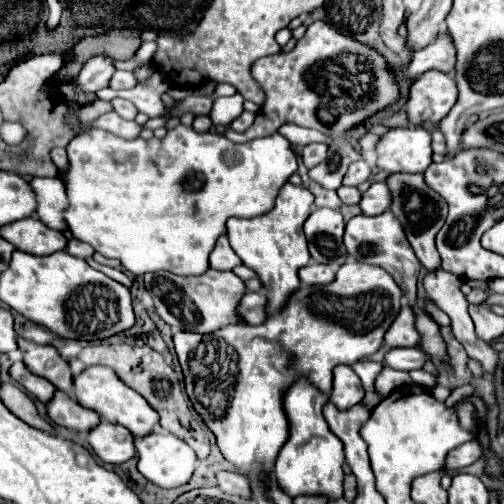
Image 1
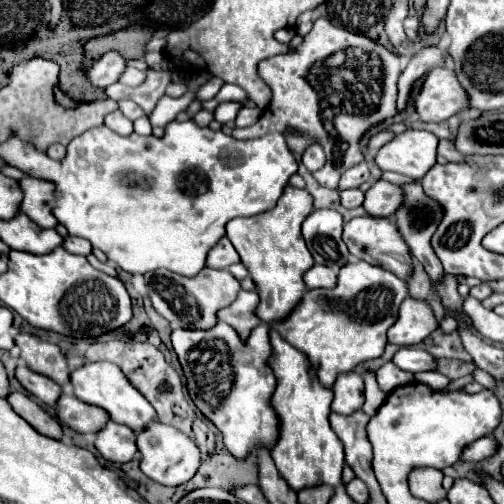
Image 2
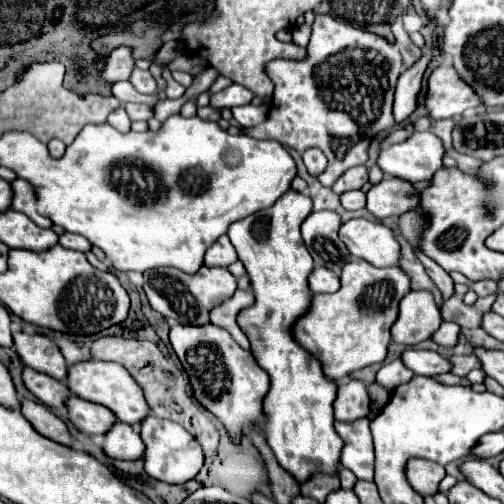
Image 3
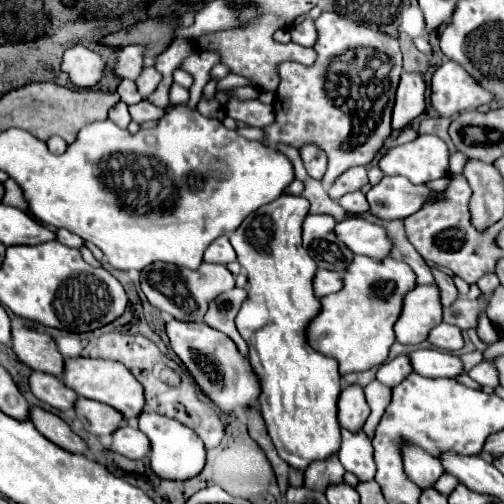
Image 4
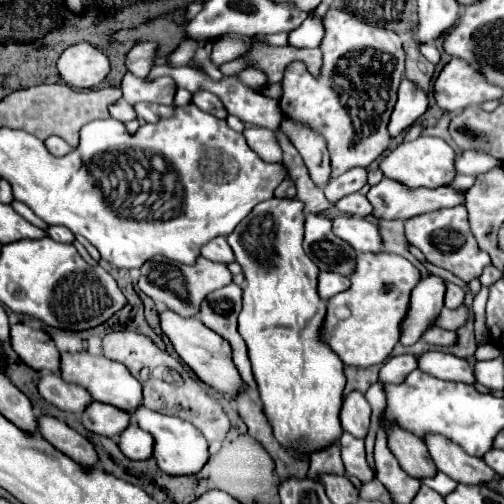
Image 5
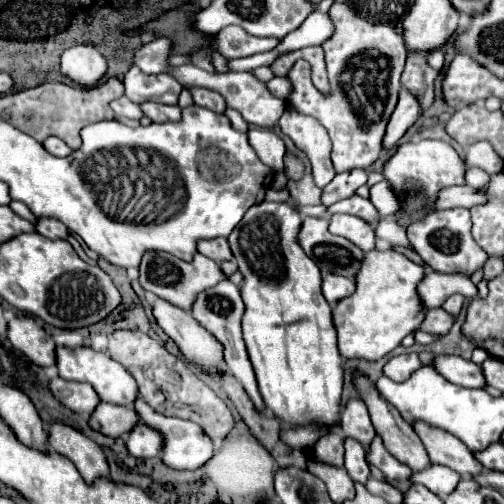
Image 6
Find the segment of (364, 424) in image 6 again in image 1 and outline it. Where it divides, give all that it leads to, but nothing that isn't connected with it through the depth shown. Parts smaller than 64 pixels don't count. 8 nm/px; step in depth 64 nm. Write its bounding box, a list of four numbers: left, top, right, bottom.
[330,366,364,410]

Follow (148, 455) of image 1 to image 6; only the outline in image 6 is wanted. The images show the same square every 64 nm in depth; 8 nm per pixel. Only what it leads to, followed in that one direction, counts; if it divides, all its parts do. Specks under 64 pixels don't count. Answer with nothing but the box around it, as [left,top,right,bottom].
[134,396,212,470]

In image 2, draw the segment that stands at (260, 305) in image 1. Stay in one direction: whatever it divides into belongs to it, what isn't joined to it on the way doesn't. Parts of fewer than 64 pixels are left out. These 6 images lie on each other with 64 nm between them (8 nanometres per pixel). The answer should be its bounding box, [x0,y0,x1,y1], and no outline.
[216,290,260,340]

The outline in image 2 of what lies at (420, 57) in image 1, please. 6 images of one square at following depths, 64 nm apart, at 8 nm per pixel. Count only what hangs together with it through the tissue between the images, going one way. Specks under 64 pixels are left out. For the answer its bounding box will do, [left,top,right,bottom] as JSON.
[396,46,446,112]

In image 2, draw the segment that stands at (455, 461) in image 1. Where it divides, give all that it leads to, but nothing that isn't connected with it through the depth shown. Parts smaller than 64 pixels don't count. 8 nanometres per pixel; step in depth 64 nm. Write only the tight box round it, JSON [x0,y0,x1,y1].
[462,436,498,462]

